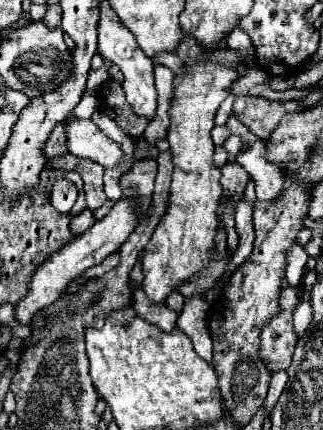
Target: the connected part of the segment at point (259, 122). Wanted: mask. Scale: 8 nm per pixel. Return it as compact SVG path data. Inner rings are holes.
M239 97L233 105L233 113L263 139L273 133L285 113L301 113L303 109L301 101L269 101L265 97Z

